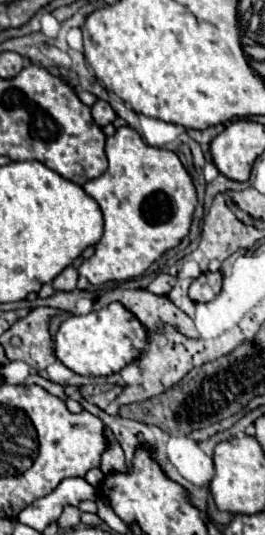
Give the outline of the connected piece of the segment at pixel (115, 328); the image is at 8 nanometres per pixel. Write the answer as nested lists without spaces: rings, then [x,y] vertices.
[[[118,301],[90,311],[88,315],[72,315],[68,317],[54,339],[56,357],[78,375],[92,377],[108,377],[120,373],[128,363],[142,355],[148,343],[148,331],[144,325]]]

